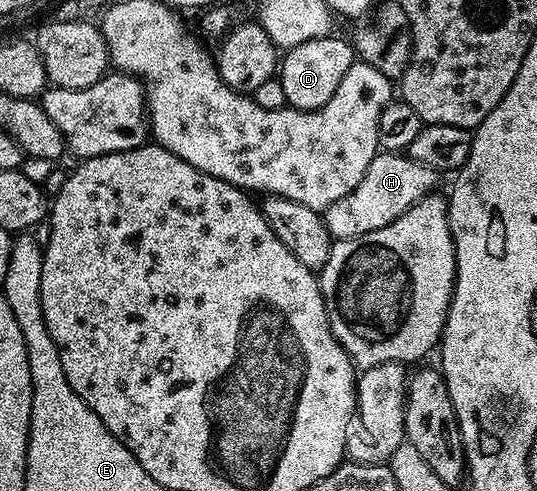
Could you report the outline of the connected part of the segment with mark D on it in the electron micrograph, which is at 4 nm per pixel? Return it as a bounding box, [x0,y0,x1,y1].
[277,36,357,110]

